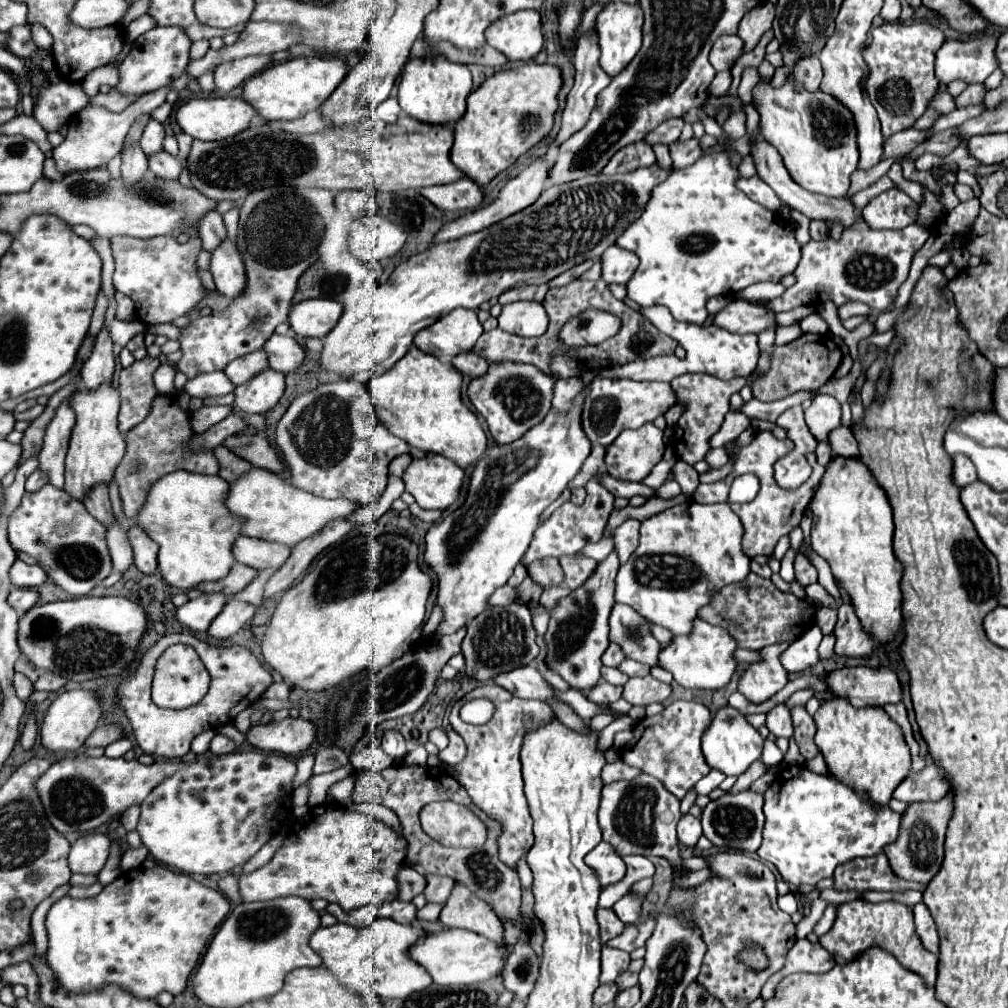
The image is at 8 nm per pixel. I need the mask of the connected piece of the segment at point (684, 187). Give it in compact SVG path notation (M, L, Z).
M712 153L690 167L674 169L666 181L654 187L654 195L650 197L650 203L646 203L642 219L632 223L616 241L622 249L636 251L640 257L640 267L626 283L628 297L632 301L642 307L664 305L670 309L674 319L684 323L704 323L706 299L716 295L734 295L748 285L762 281L780 283L782 277L790 275L794 267L798 267L802 249L794 237L792 223L738 191L738 179L740 173L732 165L728 153Z

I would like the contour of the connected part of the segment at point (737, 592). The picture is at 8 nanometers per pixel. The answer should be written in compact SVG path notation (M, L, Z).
M750 573L746 581L726 585L720 591L712 593L712 601L698 611L698 617L710 625L728 629L728 633L736 639L738 647L758 651L766 645L774 645L780 641L794 641L806 629L810 629L816 619L814 619L814 611L810 619L808 617L804 619L806 607L808 601L802 601L790 593L782 593L780 589L774 587L770 579Z

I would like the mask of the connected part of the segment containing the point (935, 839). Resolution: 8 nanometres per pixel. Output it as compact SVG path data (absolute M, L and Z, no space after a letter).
M946 795L938 803L912 803L908 805L906 813L902 815L902 825L900 825L900 835L898 839L886 847L886 857L890 859L890 867L894 873L902 879L910 881L920 881L928 883L942 865L942 843L946 835L946 825L950 821L950 811L952 811L952 797Z

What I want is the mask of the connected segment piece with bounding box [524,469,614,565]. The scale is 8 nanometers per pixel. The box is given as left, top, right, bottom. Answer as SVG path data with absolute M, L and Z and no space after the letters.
M598 469L590 481L584 485L586 489L586 501L582 507L576 507L574 503L564 503L558 511L552 513L552 517L538 527L538 531L534 533L534 539L524 555L524 563L532 563L544 557L562 557L562 555L572 555L578 553L586 543L596 543L602 539L604 533L604 517L602 513L610 513L614 507L614 495L610 495L610 491L606 491L606 487L602 487L602 471Z

